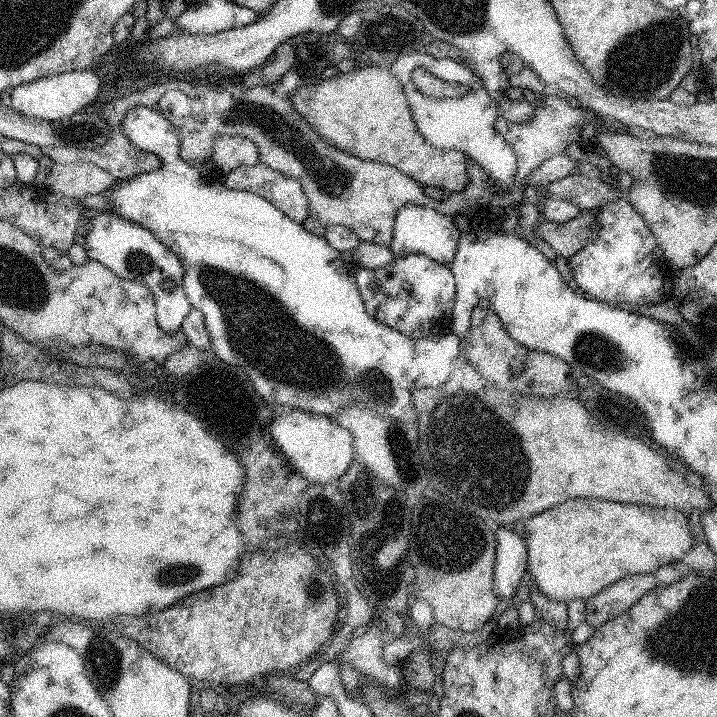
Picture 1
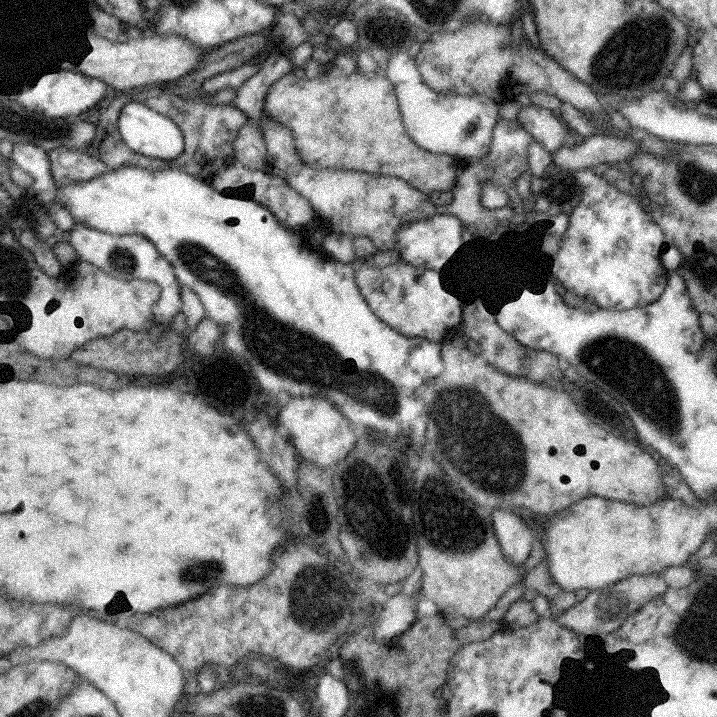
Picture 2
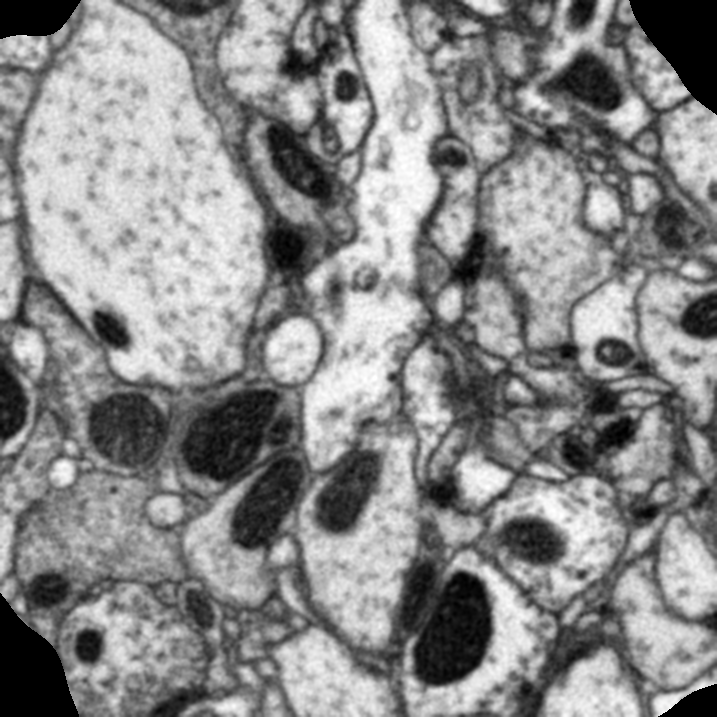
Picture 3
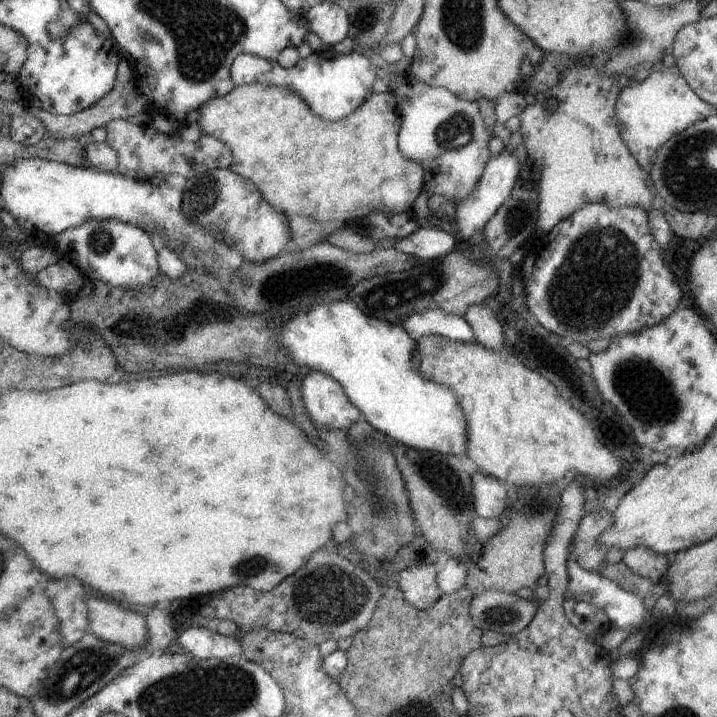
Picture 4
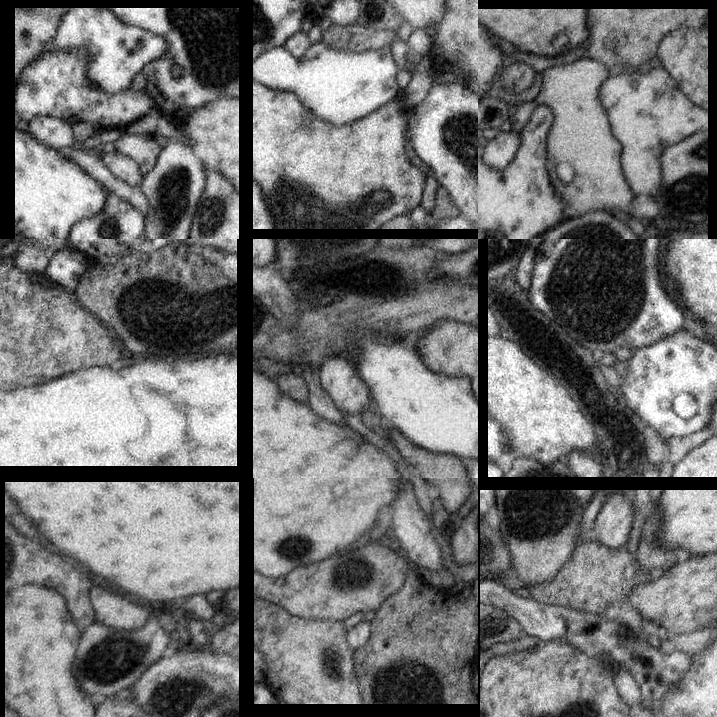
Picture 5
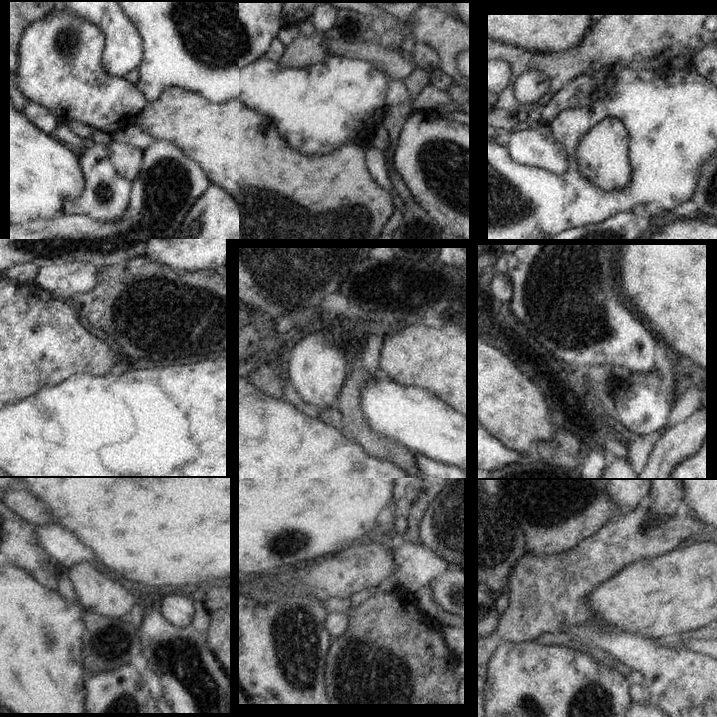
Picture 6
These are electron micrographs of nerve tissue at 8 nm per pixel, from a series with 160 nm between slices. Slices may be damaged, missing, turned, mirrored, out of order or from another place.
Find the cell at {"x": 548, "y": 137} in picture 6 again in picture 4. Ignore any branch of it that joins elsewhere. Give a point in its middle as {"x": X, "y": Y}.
{"x": 494, "y": 187}

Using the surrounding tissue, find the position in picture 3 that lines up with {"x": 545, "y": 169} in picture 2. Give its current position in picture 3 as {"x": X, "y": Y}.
{"x": 610, "y": 444}

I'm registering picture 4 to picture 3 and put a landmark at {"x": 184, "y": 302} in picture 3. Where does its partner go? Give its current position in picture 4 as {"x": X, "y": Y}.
{"x": 232, "y": 491}

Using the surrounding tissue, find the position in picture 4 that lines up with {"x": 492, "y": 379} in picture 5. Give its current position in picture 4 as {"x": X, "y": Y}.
{"x": 482, "y": 381}

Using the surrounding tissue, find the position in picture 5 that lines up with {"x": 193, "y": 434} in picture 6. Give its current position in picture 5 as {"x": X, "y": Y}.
{"x": 205, "y": 424}

